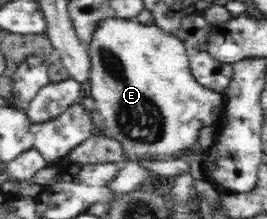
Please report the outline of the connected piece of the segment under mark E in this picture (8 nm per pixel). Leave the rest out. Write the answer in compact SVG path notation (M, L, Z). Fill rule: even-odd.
M113 16L98 23L87 48L91 64L91 94L96 109L107 122L107 129L110 130L108 137L118 140L123 145L125 154L131 161L145 154L190 160L190 173L196 192L208 196L212 202L220 200L221 192L207 181L203 172L202 153L191 154L188 151L197 146L200 130L212 124L223 111L222 93L205 88L195 80L185 46L177 34L169 33L154 23L152 26L145 26L138 22L137 18Z

